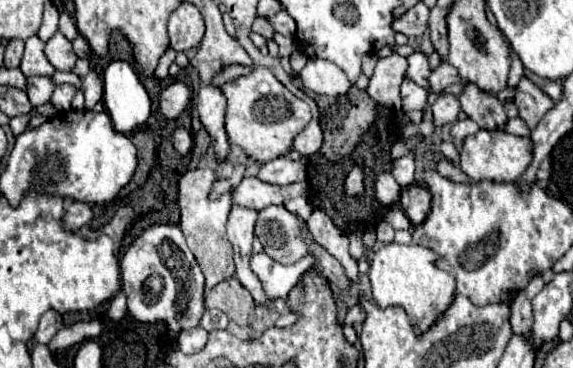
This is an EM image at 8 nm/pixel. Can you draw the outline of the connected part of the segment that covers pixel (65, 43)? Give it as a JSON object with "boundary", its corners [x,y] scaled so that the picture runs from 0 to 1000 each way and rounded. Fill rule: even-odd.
{"boundary":[[[98,84],[84,111],[80,111],[80,133],[77,133],[84,166],[101,188],[101,193],[126,193],[129,171],[133,171],[133,144],[126,133],[126,117],[105,90]]]}

